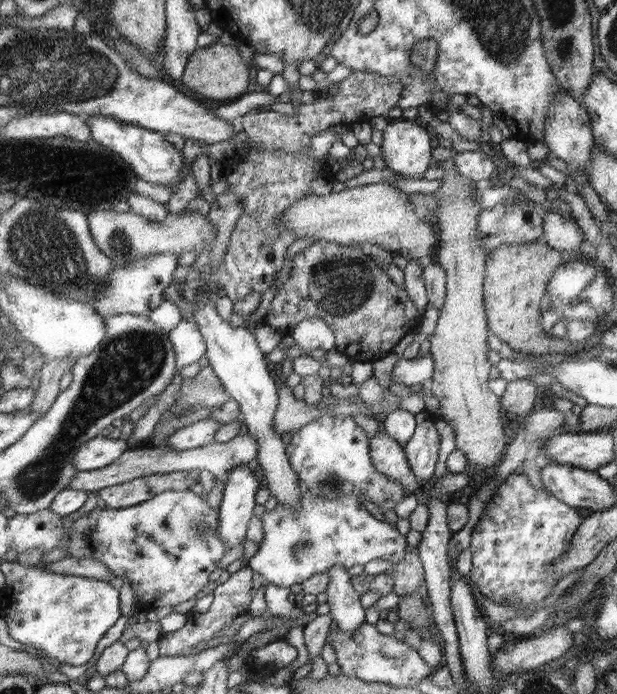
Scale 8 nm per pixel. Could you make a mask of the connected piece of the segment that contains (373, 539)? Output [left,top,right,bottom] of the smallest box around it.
[246,488,411,588]

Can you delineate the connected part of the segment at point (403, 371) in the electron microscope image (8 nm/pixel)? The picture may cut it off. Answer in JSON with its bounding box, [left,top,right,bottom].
[392,355,434,387]

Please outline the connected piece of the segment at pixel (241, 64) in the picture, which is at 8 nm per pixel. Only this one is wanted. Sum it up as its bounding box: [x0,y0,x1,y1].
[180,42,250,105]

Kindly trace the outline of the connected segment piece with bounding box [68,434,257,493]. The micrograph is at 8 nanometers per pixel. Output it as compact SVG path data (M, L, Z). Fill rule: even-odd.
M247 435L235 436L232 440L223 443L213 441L206 446L188 450L169 450L150 449L142 446L135 450L127 449L112 464L99 468L98 470L78 471L69 480L68 487L72 490L85 490L87 493L98 492L106 487L122 484L141 476L148 476L158 473L174 473L180 471L201 471L208 470L217 480L226 484L230 471L242 465L248 465L257 455L257 442L255 438Z

